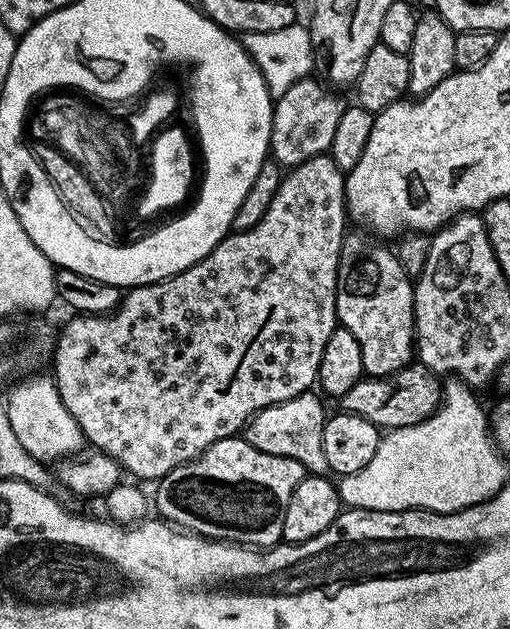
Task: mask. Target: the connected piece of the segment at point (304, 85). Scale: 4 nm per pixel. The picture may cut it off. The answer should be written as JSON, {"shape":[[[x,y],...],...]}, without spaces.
{"shape":[[[308,77],[297,80],[286,94],[276,98],[273,106],[270,154],[282,168],[290,169],[307,159],[322,156],[334,141],[335,130],[347,107],[332,88],[322,80]]]}

